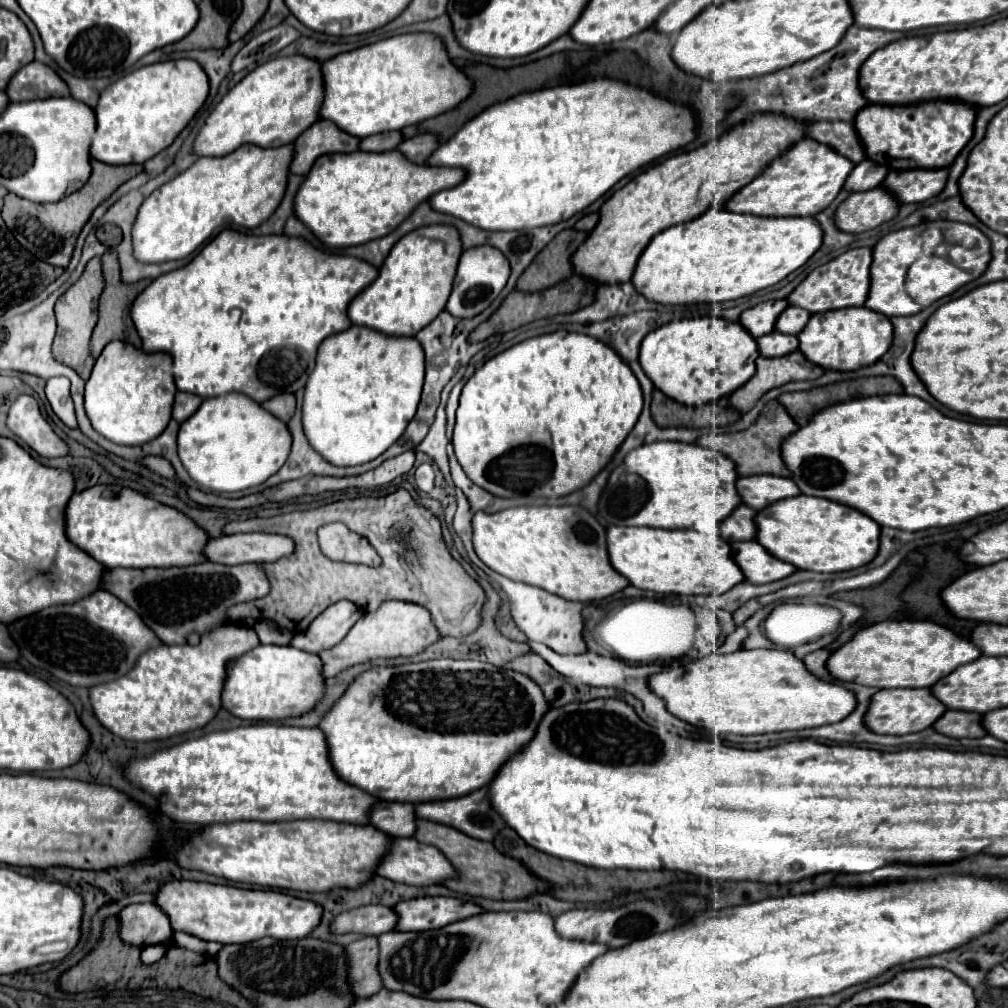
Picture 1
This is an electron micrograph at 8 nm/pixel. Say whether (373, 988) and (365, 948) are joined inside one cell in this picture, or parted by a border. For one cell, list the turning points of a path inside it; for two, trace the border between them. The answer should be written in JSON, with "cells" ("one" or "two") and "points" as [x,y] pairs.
{"cells":"one","points":[[365,968]]}

